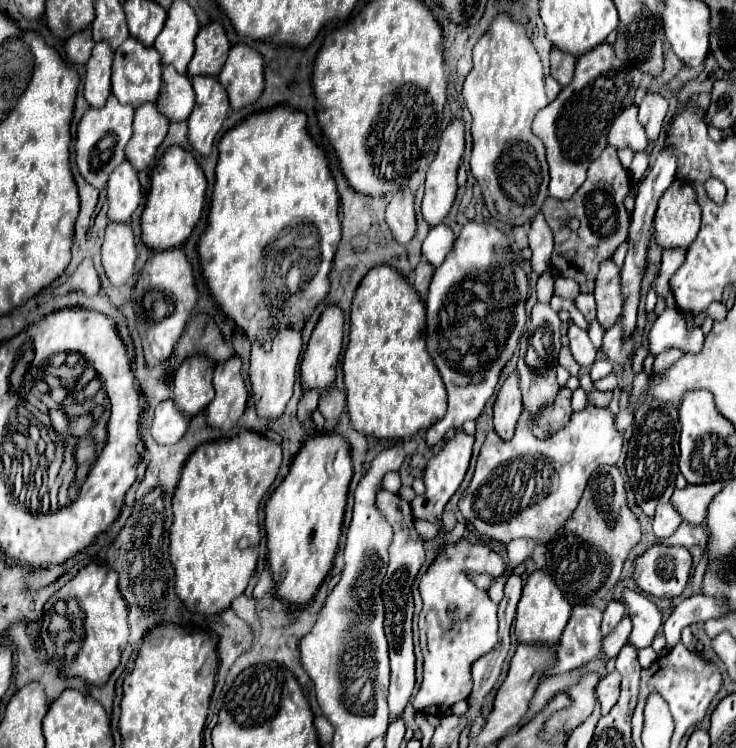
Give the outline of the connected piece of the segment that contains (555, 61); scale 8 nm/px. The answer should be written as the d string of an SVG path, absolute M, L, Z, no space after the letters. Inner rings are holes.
M552 48L550 70L552 70L552 78L560 86L570 84L570 76L574 76L574 68L576 68L576 56L566 54L566 52L560 52L558 48Z

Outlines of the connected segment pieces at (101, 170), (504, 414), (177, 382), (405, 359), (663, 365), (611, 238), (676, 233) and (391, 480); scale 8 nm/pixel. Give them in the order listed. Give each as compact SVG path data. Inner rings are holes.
M110 96L104 108L90 108L76 130L76 166L84 180L92 184L94 188L102 190L108 182L110 172L122 164L124 158L124 146L132 136L132 116L134 108L128 104L120 104L116 96Z
M510 374L494 402L494 430L502 440L510 440L514 436L514 428L522 412L522 394L518 384L518 374Z
M192 356L174 374L174 404L188 418L202 412L214 398L214 364L204 356Z
M374 266L360 282L356 296L352 300L350 314L350 340L344 352L344 384L348 416L352 426L366 436L378 440L406 440L412 438L422 428L430 428L436 420L446 414L446 388L442 384L440 372L430 360L424 342L426 329L426 308L418 300L414 288L390 266Z
M668 348L668 350L660 352L660 354L656 356L656 360L654 360L654 374L660 374L660 372L668 370L682 354L684 354L684 352L682 352L680 348Z
M608 146L590 164L586 182L568 202L548 198L542 208L546 222L554 232L552 268L560 276L576 280L582 292L594 292L594 280L596 280L600 264L604 260L608 260L616 252L616 248L622 242L626 242L626 238L628 238L630 214L624 208L626 190L630 190L630 176L626 172L626 168L620 164L616 148ZM574 210L576 210L576 216L574 216ZM570 218L580 220L580 228L576 230L576 238L574 238L574 230L570 230L566 226L566 222Z
M674 180L672 186L658 200L654 218L654 238L658 248L686 250L700 230L700 208L696 204L694 190L682 180Z
M388 472L388 474L382 478L380 488L382 488L382 490L390 490L390 492L396 494L396 492L400 490L400 476L398 476L398 472Z

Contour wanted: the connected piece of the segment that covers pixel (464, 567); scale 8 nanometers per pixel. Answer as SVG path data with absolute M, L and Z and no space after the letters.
M462 540L458 544L446 544L432 566L424 572L420 578L420 594L424 600L424 612L426 612L426 624L428 624L428 650L430 656L424 658L424 680L422 686L414 698L414 708L418 712L430 714L430 716L442 716L446 710L450 710L452 704L466 700L470 690L472 690L472 674L470 668L472 664L488 654L496 642L498 642L498 616L496 610L498 606L490 600L488 592L478 590L476 584L472 582L470 574L492 574L500 576L504 572L504 560L496 552L492 552L488 546L476 546L470 544L468 540Z

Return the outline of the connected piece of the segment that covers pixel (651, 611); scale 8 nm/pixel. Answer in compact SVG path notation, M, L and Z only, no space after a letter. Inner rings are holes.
M624 590L622 600L626 600L628 614L632 620L632 632L630 632L628 642L634 648L642 650L652 644L656 632L660 630L662 612L658 610L658 606L654 602L650 602L644 594L638 594L638 592Z

